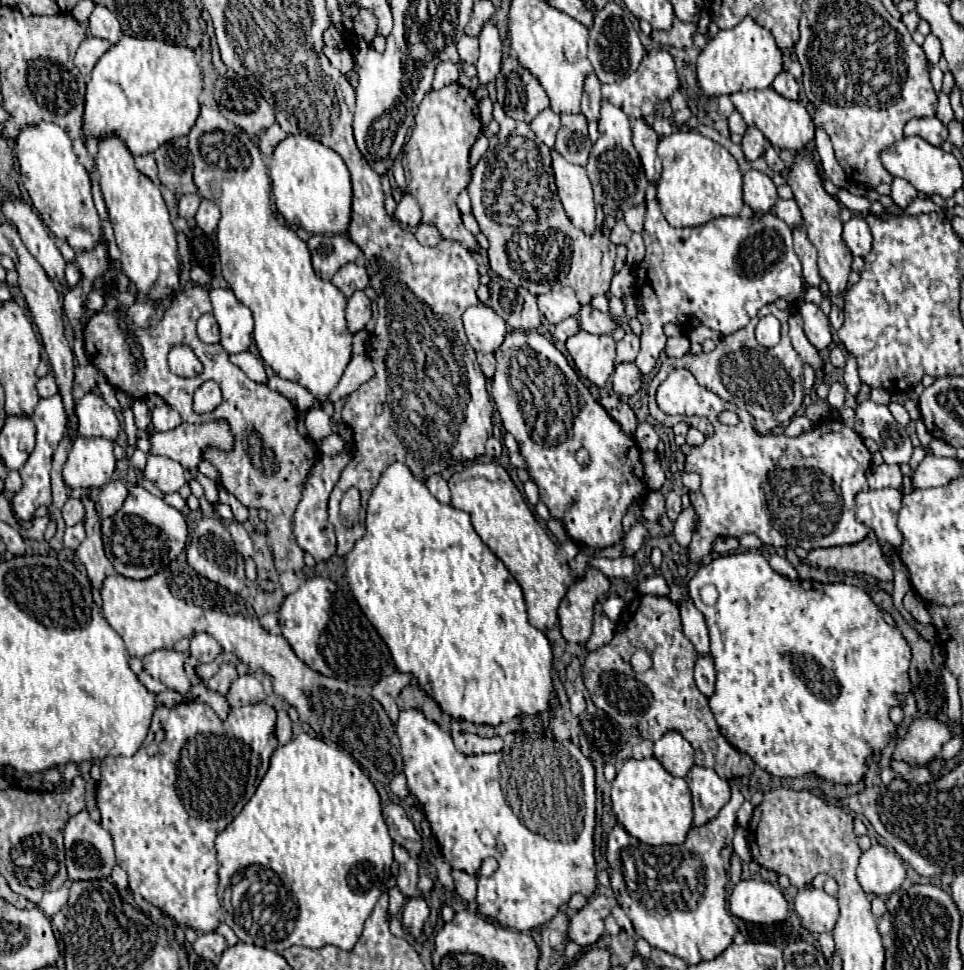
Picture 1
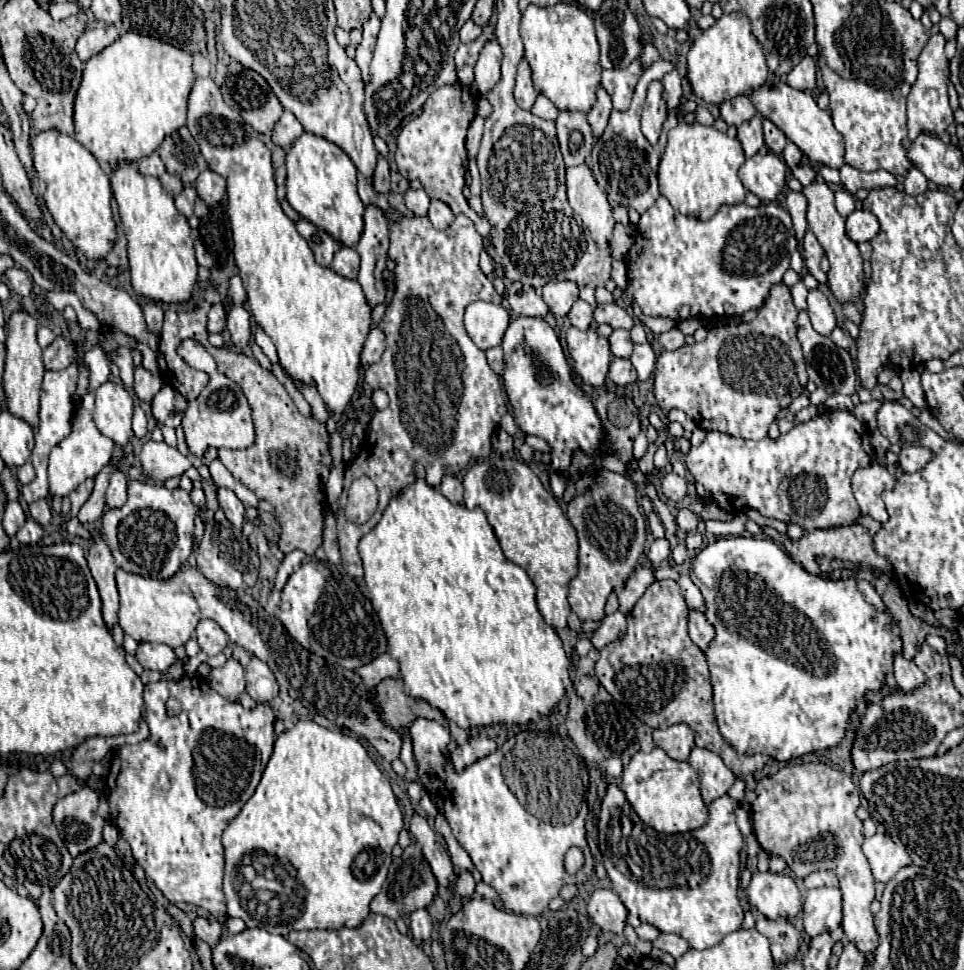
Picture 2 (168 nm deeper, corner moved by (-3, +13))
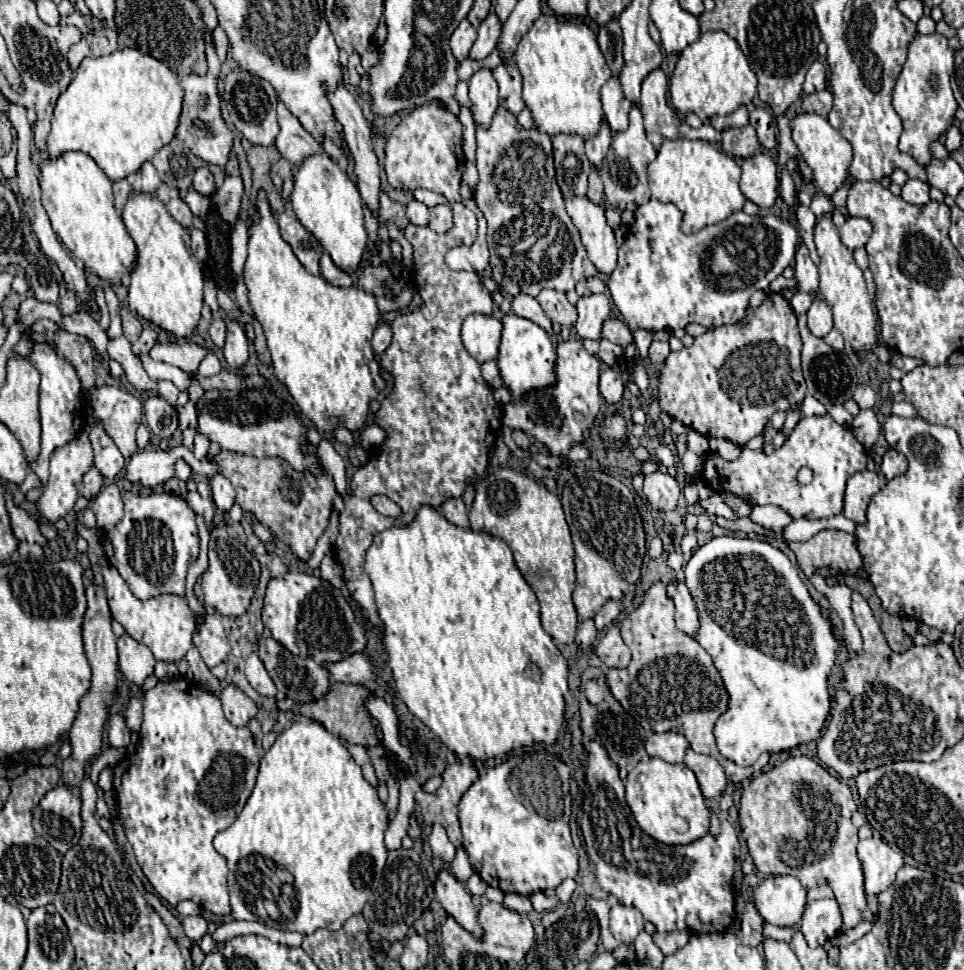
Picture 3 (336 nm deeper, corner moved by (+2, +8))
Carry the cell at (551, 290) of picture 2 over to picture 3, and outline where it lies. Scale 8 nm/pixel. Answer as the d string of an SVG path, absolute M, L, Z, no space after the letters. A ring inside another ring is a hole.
M542 290L538 294L538 302L544 312L550 316L552 322L560 326L574 326L576 324L576 306L566 300L564 292L558 290Z

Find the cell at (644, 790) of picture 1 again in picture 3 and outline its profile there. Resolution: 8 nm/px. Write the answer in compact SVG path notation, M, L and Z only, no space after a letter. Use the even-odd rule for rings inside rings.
M660 758L636 764L626 778L626 800L638 826L662 844L690 844L692 840L708 834L710 810L698 788L694 772L686 764L668 764Z

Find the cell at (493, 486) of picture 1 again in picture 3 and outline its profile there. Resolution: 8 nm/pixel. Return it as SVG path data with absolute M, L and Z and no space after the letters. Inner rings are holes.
M512 468L488 472L476 482L474 490L476 498L470 508L472 530L488 532L510 546L522 576L540 600L544 630L558 644L572 644L578 628L578 614L572 604L572 592L576 588L574 546L560 498Z

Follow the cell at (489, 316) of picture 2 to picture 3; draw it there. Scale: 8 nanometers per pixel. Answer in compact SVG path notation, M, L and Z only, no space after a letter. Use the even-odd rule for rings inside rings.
M472 314L466 318L462 326L462 342L470 356L474 356L480 364L486 360L498 358L498 344L500 344L502 322L494 316L480 316Z

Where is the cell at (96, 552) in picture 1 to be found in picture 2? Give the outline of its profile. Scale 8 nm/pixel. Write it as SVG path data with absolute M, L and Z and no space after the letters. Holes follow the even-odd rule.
M93 531L93 541L87 551L87 563L91 569L91 575L97 583L99 595L103 599L103 619L107 627L117 623L117 609L119 609L119 595L115 587L115 571L117 563L105 543L105 539Z

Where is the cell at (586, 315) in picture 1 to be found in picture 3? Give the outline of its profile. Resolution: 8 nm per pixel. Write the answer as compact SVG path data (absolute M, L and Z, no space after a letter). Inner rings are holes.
M610 318L604 322L604 338L612 340L614 344L620 344L622 348L626 348L628 344L632 344L632 332L628 330L628 326L618 320L618 318Z

